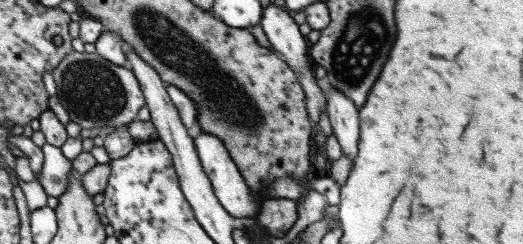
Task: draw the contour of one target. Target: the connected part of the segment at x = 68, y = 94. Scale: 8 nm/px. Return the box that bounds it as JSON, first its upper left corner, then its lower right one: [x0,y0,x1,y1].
[52,51,144,129]

